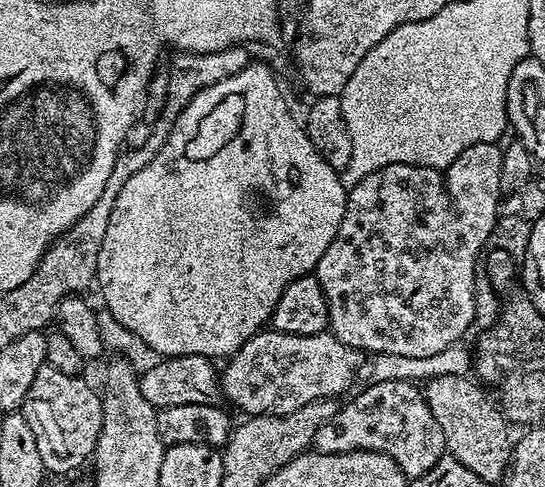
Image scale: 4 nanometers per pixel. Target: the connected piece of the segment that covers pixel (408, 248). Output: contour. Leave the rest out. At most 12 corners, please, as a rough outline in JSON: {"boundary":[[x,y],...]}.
{"boundary":[[503,150],[386,165],[314,272],[364,353],[465,338]]}

